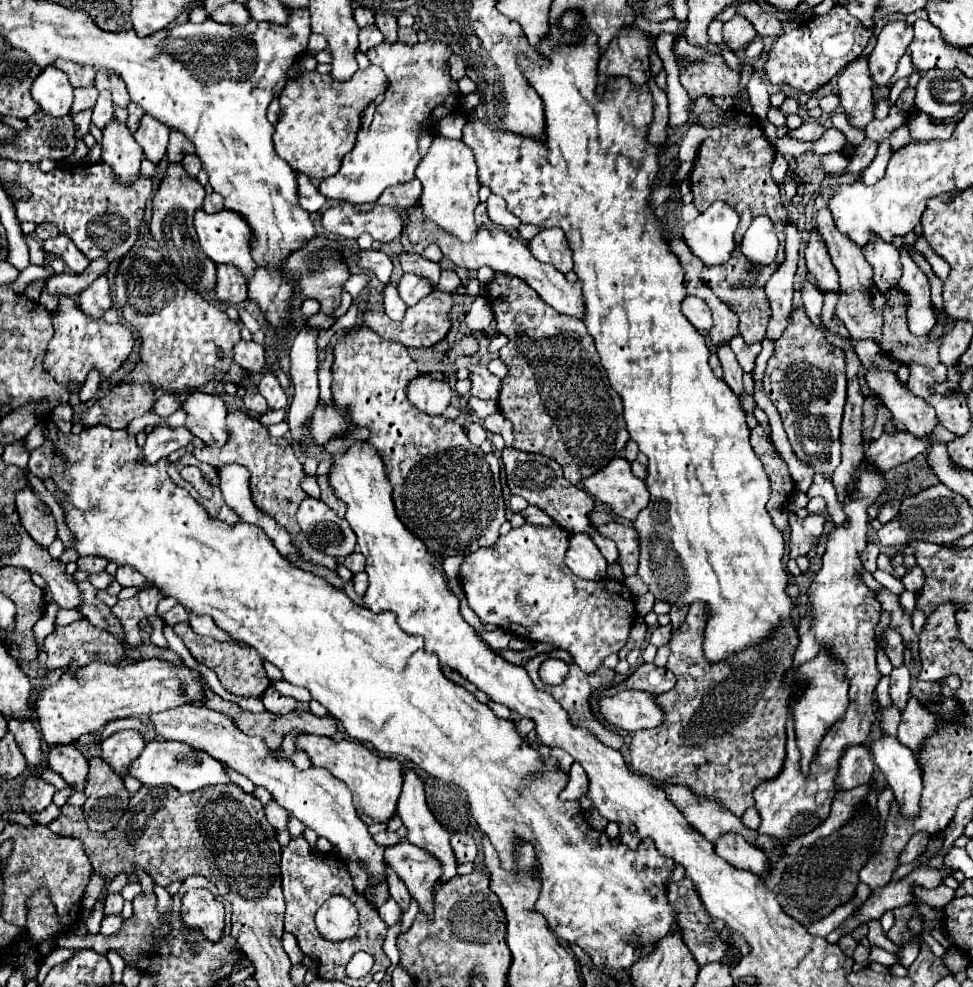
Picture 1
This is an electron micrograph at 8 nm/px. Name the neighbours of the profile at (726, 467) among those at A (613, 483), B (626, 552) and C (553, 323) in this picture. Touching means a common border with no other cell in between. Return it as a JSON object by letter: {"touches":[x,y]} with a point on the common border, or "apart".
{"A":{"touches":[647,502]},"B":{"touches":[638,546]},"C":{"touches":[608,377]}}

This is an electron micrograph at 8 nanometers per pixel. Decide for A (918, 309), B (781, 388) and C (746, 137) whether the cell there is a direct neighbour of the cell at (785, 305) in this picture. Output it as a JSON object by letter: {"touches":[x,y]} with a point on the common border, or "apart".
{"A":"apart","B":{"touches":[785,326]},"C":{"touches":[783,233]}}

